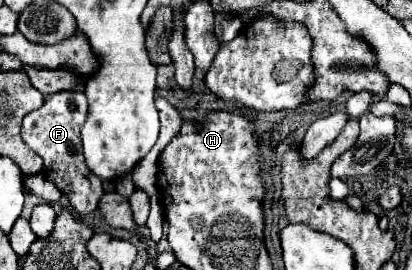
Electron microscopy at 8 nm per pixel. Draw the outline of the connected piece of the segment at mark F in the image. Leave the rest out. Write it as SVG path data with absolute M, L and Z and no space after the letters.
M66 90L66 92L46 96L44 106L34 110L32 114L26 114L26 120L22 122L22 140L30 144L38 156L42 156L46 178L54 182L62 194L68 196L70 206L76 210L80 218L90 216L98 208L98 202L104 194L102 180L90 174L82 158L80 130L86 120L86 108L88 108L88 102L82 92Z

